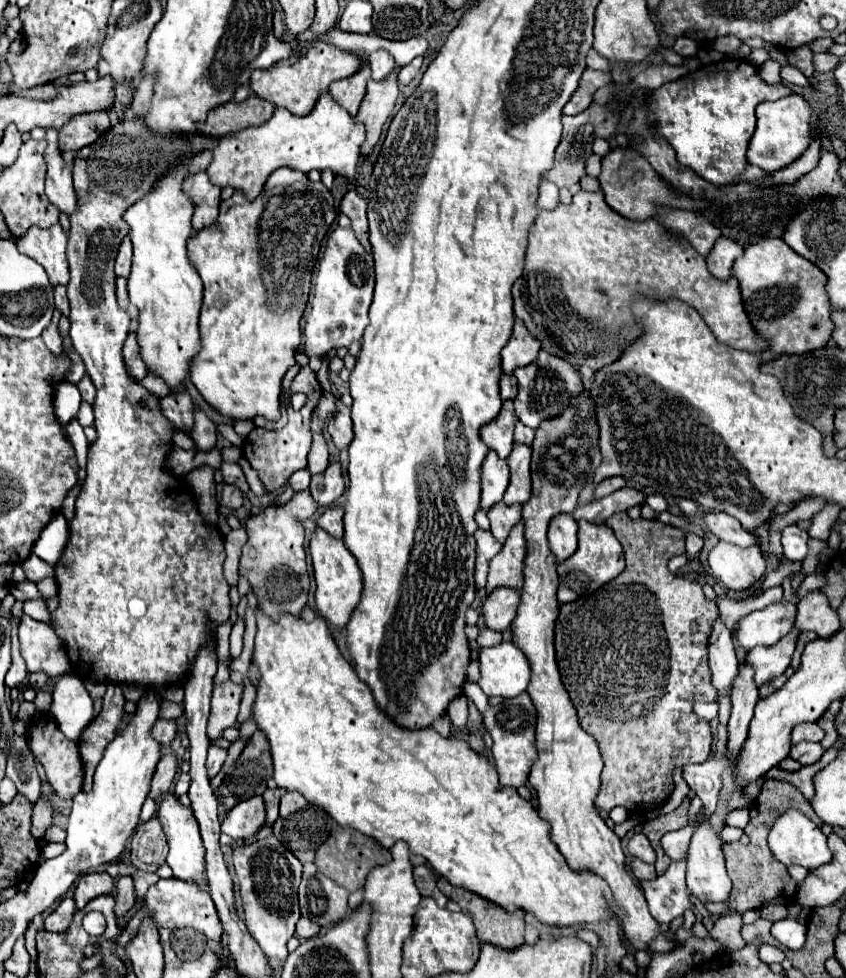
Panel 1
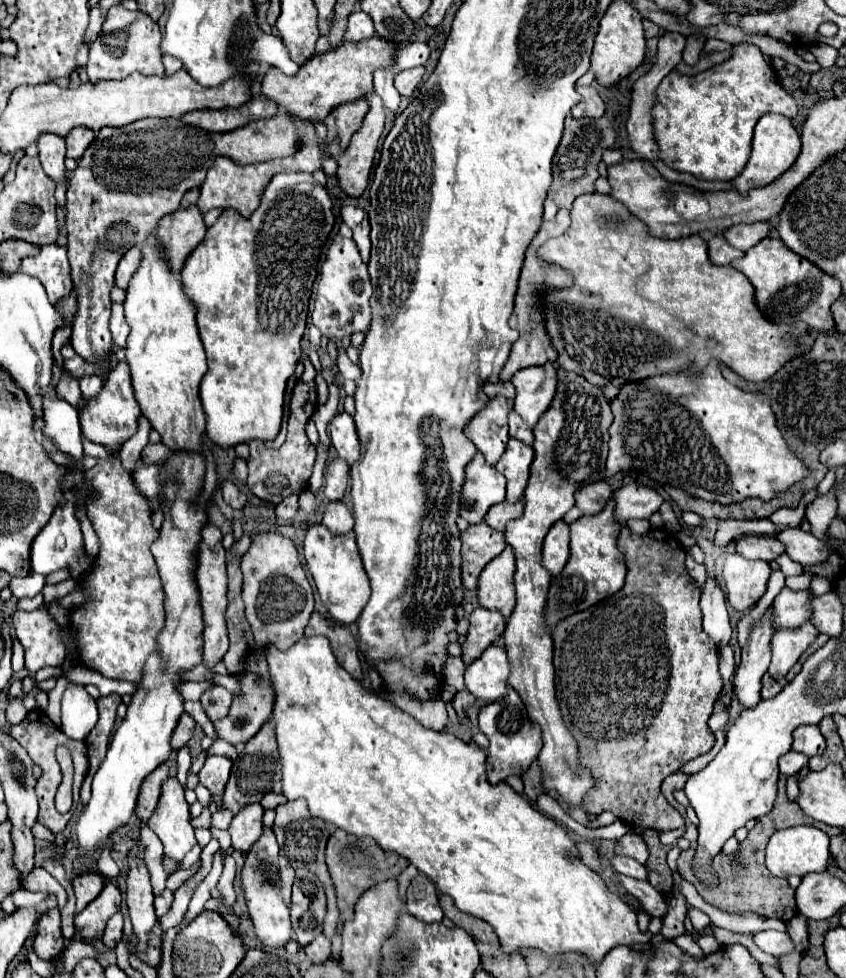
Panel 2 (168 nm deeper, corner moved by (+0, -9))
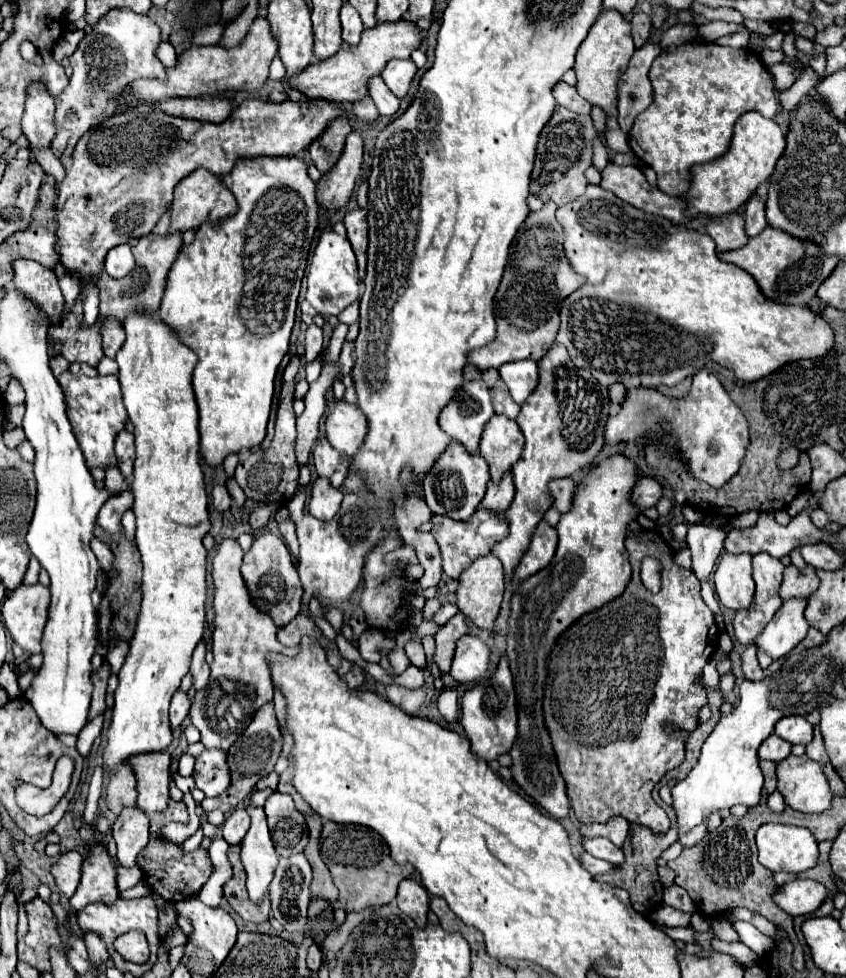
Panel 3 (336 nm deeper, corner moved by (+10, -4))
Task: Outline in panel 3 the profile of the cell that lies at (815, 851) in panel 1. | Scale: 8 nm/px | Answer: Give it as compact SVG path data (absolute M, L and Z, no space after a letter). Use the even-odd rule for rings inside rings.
M766 823L756 833L758 861L770 871L802 873L816 865L818 843L806 827Z

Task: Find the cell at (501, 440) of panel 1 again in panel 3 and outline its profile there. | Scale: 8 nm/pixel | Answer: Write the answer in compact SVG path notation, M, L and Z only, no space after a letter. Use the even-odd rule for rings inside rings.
M466 381L458 395L442 409L440 427L456 441L460 441L472 455L478 453L482 431L492 419L494 407L490 389L484 381Z

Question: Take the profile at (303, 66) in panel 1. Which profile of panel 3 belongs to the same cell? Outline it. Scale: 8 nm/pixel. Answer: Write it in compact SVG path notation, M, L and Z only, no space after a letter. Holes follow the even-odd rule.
M396 21L396 23L378 23L372 29L362 31L362 39L358 45L342 43L340 51L332 55L330 59L314 61L304 71L296 73L288 85L292 89L298 89L308 99L324 99L330 103L354 103L368 95L366 79L370 75L380 75L382 69L390 59L408 59L410 53L420 45L420 31L414 27L414 23Z

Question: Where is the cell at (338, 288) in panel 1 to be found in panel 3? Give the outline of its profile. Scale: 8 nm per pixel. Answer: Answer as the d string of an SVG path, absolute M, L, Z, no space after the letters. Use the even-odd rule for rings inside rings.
M324 231L312 255L312 265L308 271L308 303L322 315L324 319L332 315L340 315L348 305L358 301L360 297L360 281L358 281L358 267L354 259L354 251L350 241L334 231Z

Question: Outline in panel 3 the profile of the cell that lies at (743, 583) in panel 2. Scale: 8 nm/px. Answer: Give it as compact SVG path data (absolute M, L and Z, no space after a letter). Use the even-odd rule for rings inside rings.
M722 553L714 571L718 599L728 609L744 609L754 599L752 557L748 553Z

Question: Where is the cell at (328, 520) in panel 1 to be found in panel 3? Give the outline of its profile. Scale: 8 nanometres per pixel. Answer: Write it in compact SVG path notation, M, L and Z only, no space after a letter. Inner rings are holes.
M318 479L312 485L308 513L320 521L330 521L338 513L342 499L344 499L344 495L340 493L340 489L330 487L330 483L326 483L326 479Z

